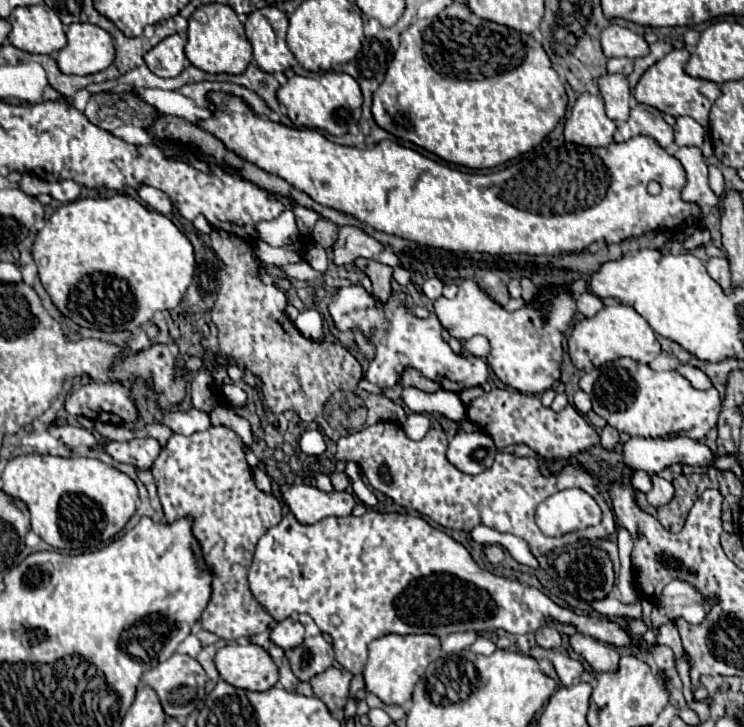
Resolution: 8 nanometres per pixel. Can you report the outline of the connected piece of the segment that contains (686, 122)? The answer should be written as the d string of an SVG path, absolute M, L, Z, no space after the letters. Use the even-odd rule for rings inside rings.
M679 116L673 130L675 130L677 146L701 146L703 144L703 126L689 116Z

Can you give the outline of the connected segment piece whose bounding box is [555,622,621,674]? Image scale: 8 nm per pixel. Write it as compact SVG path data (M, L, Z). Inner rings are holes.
M555 622L555 628L569 638L569 644L573 648L575 654L581 656L583 662L589 664L589 668L595 674L603 674L603 672L617 672L619 668L619 652L605 642L595 640L593 636L581 634L575 624L571 622Z

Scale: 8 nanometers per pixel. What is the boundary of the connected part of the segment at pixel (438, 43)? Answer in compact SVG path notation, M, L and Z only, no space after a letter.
M455 2L449 8L445 8L433 20L415 20L401 34L401 46L395 52L391 66L387 68L383 84L373 94L371 112L373 112L373 118L375 118L377 126L383 128L385 132L393 134L397 140L405 140L405 142L411 142L411 144L415 144L419 148L425 148L427 152L443 158L445 162L453 162L453 164L467 166L467 168L473 168L473 170L483 170L483 168L495 168L495 166L499 166L499 164L503 164L507 160L517 158L519 154L525 154L533 146L537 146L555 128L559 118L565 114L565 108L567 108L565 88L559 82L559 76L553 70L551 60L549 60L549 56L545 54L545 50L543 50L543 46L539 42L535 42L529 34L511 30L507 26L501 26L501 24L495 24L495 22L489 22L489 20L481 20L469 10L469 6L465 6L461 2Z

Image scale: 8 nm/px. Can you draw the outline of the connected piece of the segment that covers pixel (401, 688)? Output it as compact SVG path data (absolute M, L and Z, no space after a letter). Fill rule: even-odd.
M389 634L387 638L377 638L369 646L369 658L363 670L365 690L375 694L387 706L405 706L411 698L415 682L425 674L427 666L439 656L439 638L431 638L429 634L411 634L407 638Z

